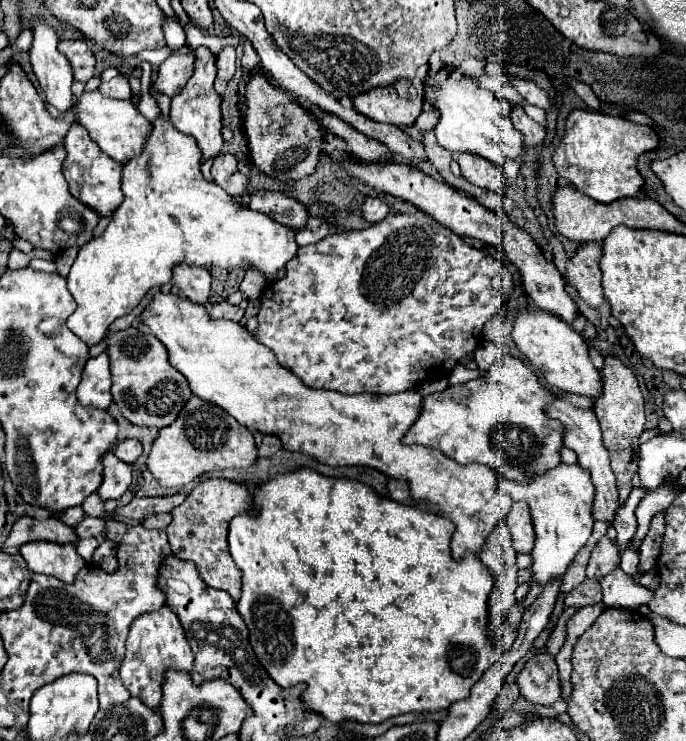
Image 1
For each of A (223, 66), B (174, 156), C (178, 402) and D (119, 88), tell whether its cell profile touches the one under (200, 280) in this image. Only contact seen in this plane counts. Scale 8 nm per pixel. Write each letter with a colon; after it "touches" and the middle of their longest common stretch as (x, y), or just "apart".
A: apart
B: touches (188, 265)
C: apart
D: apart

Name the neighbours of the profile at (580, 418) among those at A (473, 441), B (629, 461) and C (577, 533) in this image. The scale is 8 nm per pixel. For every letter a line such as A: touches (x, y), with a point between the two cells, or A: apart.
A: touches (558, 419)
B: touches (608, 456)
C: touches (593, 486)

